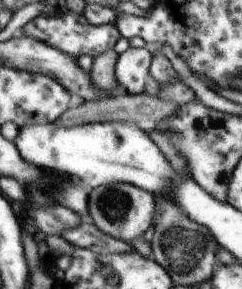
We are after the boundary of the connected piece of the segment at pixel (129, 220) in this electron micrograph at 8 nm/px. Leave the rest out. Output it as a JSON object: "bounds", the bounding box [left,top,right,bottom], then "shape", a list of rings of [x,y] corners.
{"bounds":[87,183,156,243],"shape":[[[129,183],[107,184],[103,188],[93,188],[87,194],[87,210],[93,226],[111,238],[128,243],[149,228],[151,218],[154,218],[153,212],[156,212],[155,206],[149,192]]]}

